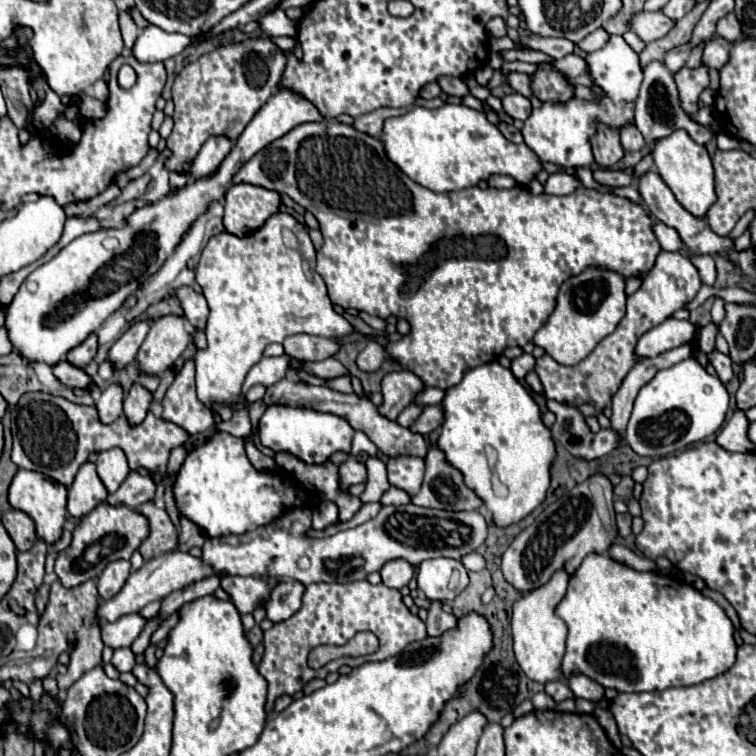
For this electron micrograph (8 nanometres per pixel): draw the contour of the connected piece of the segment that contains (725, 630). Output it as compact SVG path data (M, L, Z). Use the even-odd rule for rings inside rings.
M590 554L584 558L582 566L570 578L568 594L558 604L556 614L568 626L566 654L562 660L564 676L572 672L582 672L600 682L604 688L614 688L618 692L646 692L700 684L726 672L736 660L736 642L732 638L734 626L716 602L702 596L686 582L678 582L656 572L638 572L626 568L606 554ZM598 644L618 648L620 656L610 664L594 664L590 660L590 650Z

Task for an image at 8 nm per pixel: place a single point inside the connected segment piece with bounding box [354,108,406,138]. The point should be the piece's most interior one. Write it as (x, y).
(371, 123)

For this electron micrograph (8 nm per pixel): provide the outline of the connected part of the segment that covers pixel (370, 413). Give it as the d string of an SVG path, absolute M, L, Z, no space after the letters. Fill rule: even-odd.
M282 378L280 382L266 388L264 404L266 406L284 404L284 406L296 406L296 408L312 408L312 410L318 410L318 412L326 412L326 414L346 418L354 430L362 430L378 446L378 450L388 458L396 458L396 456L424 458L426 452L428 452L428 446L426 446L422 434L414 434L408 428L400 428L396 422L380 416L376 406L370 400L362 400L356 394L340 394L340 392L334 392L334 390L330 390L326 386L312 386L312 384L304 382L304 380Z

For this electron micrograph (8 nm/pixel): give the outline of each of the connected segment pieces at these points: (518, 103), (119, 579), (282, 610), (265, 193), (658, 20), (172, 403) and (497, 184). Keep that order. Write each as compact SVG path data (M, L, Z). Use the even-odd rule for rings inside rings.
M508 94L508 96L502 98L502 108L504 108L504 112L510 118L514 118L514 120L526 120L530 116L532 104L522 94Z
M114 560L108 564L108 568L98 576L98 594L102 600L110 600L120 592L120 588L126 584L130 576L130 562L128 560Z
M280 582L272 590L272 598L266 604L266 618L274 624L288 620L302 606L302 592L304 586L300 582Z
M234 184L226 192L224 226L234 236L250 236L278 212L280 194L254 184Z
M636 12L630 20L628 20L628 26L630 30L636 32L636 36L640 40L644 40L646 44L648 42L654 42L662 36L666 36L670 32L670 28L674 26L674 22L664 16L662 12Z
M192 360L184 364L184 368L168 388L162 400L162 418L184 428L188 434L206 432L214 424L214 416L196 396Z
M490 176L488 184L496 189L510 189L512 186L516 186L516 182L510 176Z

